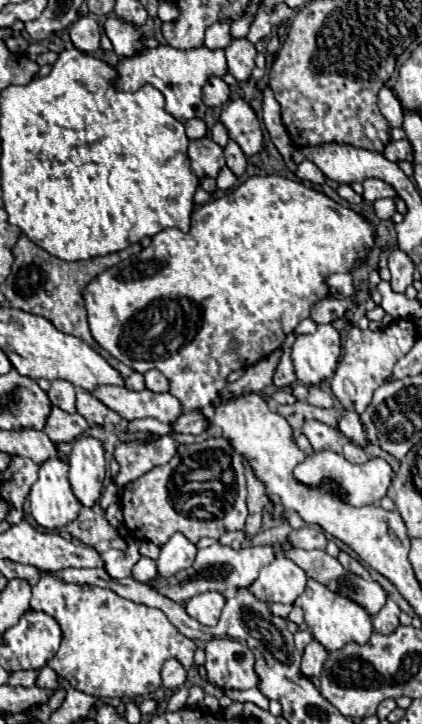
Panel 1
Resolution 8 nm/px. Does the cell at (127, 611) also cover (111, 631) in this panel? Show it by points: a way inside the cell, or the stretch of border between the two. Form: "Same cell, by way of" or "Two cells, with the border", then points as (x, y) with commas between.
Same cell, by way of (117, 621)

